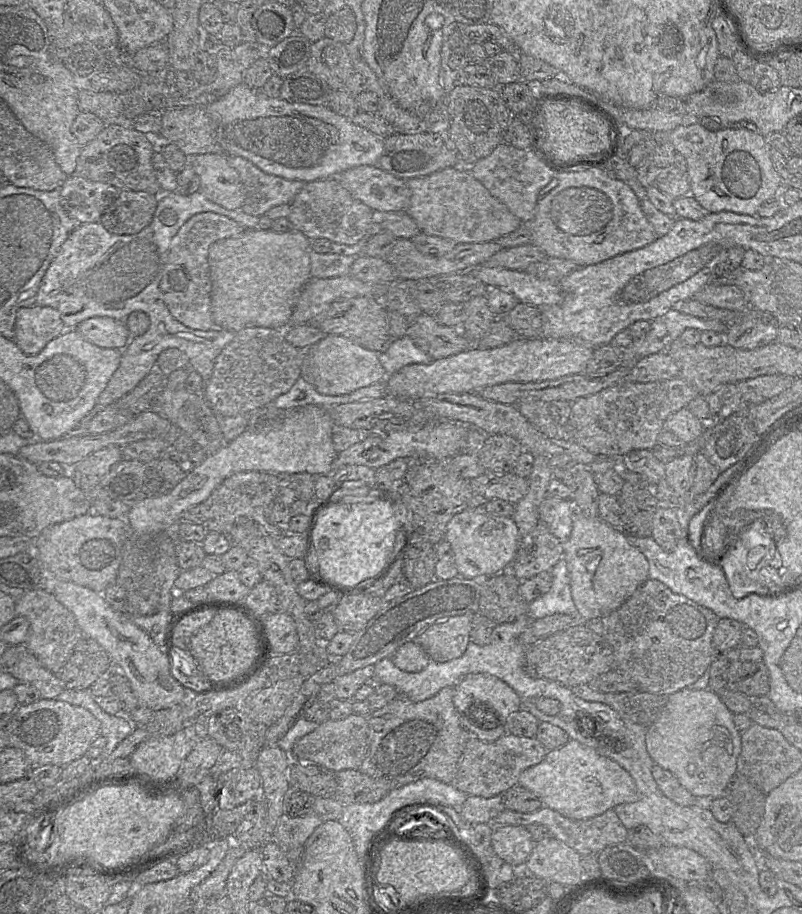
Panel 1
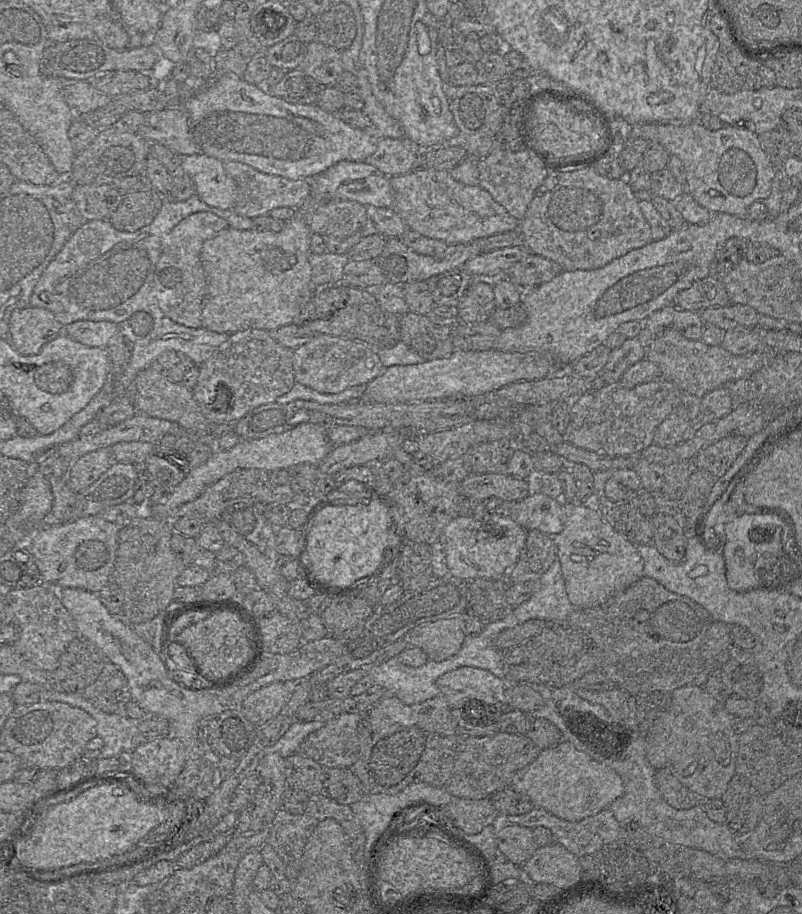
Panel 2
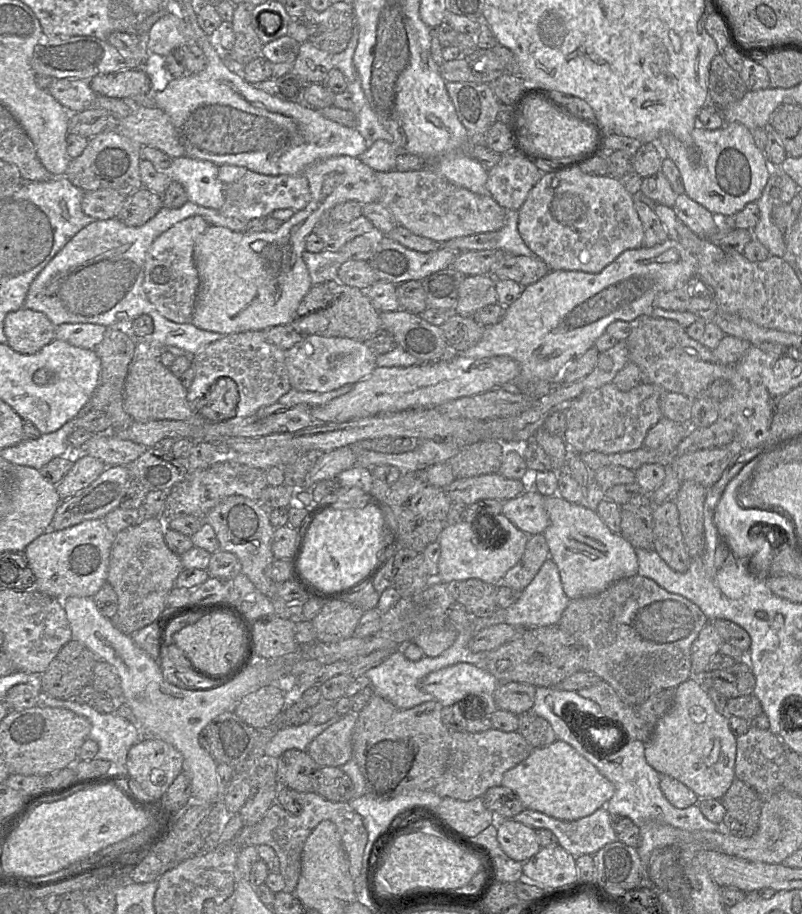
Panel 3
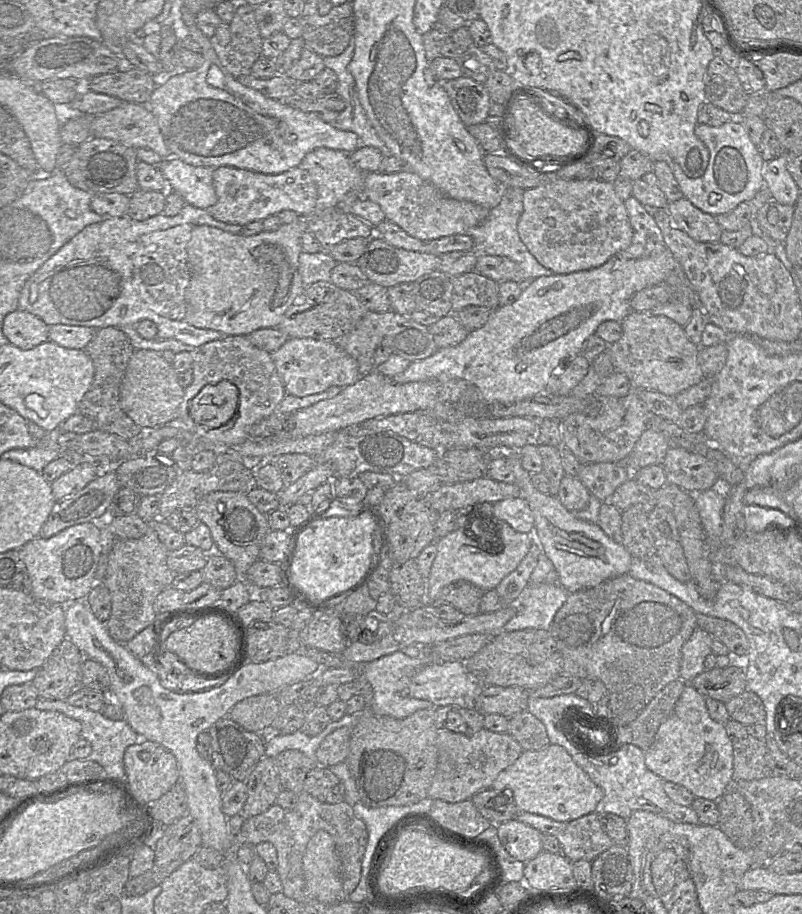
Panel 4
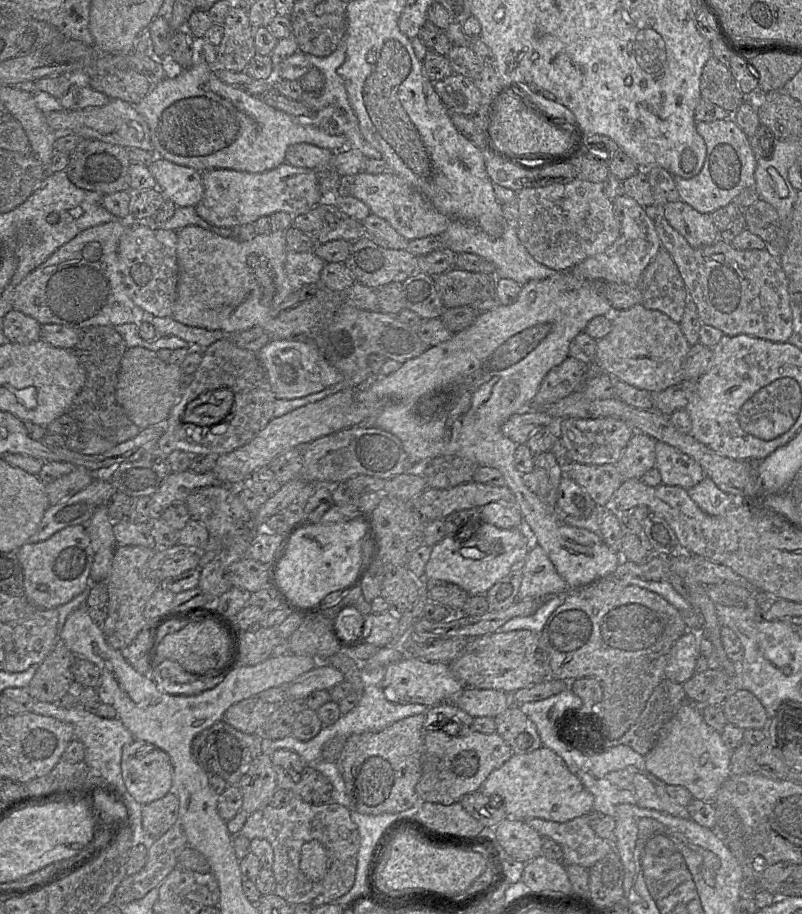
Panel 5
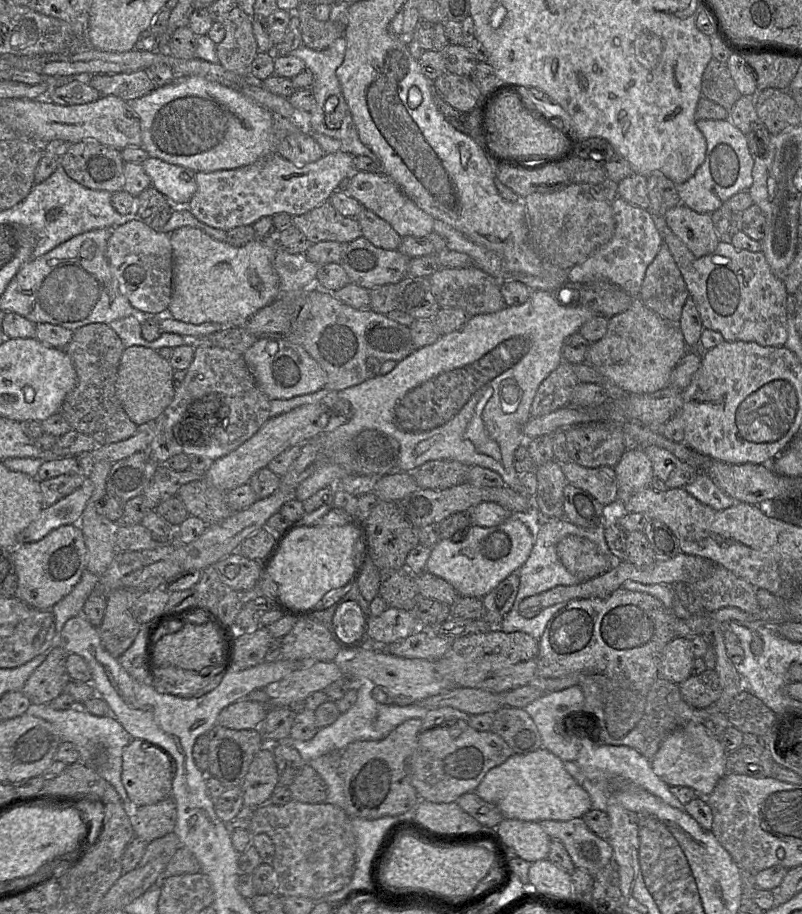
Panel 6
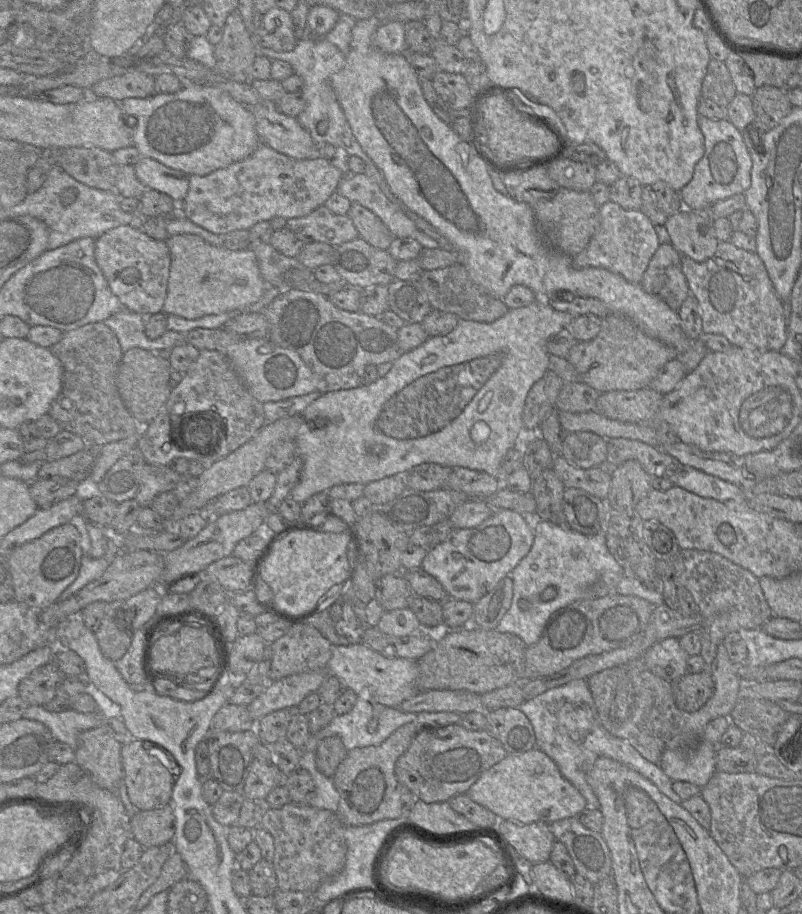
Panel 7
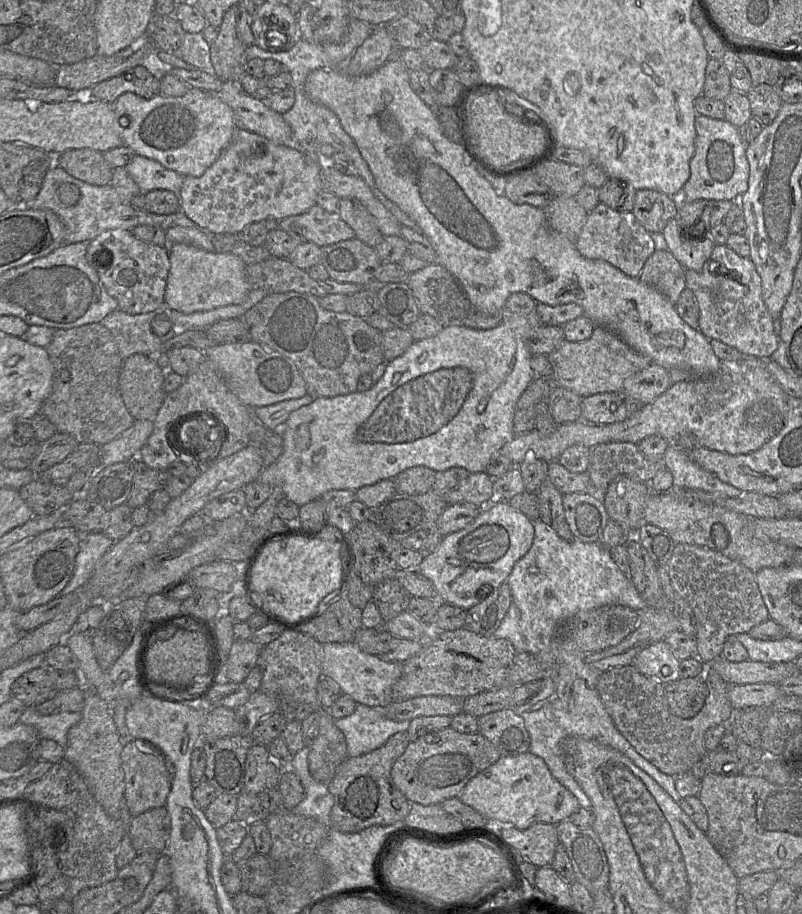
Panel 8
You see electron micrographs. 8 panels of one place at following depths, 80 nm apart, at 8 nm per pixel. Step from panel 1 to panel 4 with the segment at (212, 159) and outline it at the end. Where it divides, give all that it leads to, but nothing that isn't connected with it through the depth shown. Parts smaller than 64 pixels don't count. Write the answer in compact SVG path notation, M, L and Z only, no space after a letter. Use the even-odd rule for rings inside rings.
M177 157L165 158L159 171L170 190L180 194L186 204L207 209L217 202L213 187L213 169L192 166Z

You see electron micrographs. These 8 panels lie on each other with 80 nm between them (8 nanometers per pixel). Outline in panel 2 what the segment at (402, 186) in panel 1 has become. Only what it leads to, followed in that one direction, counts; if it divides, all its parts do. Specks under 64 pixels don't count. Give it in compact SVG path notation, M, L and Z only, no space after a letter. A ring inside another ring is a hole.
M339 161L324 172L310 178L309 184L312 199L319 203L324 203L332 199L346 199L357 201L369 209L391 208L393 203L390 177L366 161Z

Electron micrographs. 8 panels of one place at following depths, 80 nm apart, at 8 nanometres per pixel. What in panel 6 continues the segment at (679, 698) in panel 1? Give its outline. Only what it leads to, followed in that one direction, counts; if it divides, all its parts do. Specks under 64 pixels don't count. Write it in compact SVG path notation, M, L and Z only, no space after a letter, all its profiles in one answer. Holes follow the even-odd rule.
M689 722L669 734L651 759L653 772L669 786L687 786L706 798L728 772L727 751L701 722Z

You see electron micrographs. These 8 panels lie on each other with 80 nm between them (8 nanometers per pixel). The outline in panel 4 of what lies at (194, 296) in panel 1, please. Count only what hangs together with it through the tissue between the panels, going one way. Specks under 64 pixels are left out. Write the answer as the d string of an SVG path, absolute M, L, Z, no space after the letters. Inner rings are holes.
M182 224L147 233L138 239L132 254L133 279L143 300L154 312L172 320L183 320L186 313L185 291L190 282L186 247L193 227Z

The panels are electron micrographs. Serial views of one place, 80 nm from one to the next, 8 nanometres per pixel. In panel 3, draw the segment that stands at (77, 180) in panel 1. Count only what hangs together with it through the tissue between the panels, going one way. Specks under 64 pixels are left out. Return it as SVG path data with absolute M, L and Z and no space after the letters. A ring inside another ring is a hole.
M112 189L84 192L81 209L95 220L113 219L122 208L125 197Z

